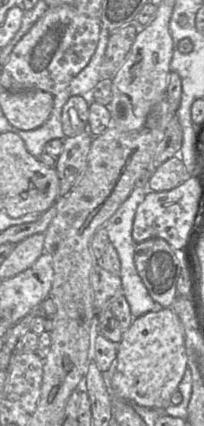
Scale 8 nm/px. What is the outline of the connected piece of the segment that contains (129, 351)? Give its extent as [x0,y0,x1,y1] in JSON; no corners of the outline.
[110,308,188,408]

